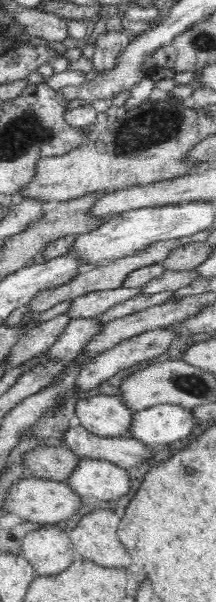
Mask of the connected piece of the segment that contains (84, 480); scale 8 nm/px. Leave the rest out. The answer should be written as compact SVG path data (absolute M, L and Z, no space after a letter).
M83 457L69 476L69 486L82 501L100 503L118 500L127 494L130 479L126 469L111 462Z

